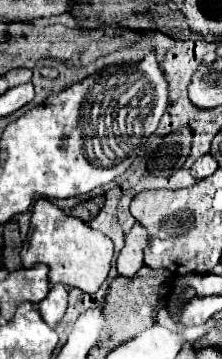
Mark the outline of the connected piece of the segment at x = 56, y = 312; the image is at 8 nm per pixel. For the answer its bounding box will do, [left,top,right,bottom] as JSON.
[38,284,68,328]

